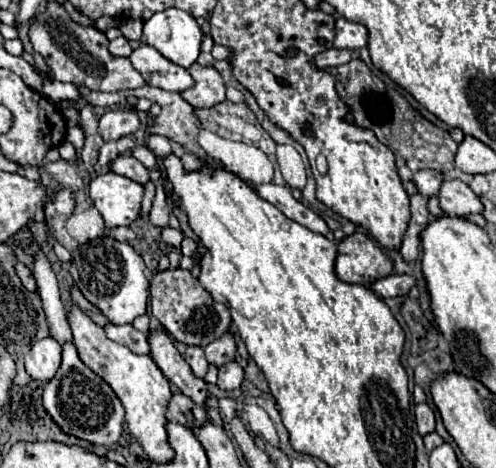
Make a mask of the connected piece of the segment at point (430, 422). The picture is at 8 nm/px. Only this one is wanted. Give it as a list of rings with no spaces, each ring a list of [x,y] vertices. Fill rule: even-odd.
[[[422,402],[416,406],[416,424],[418,424],[418,432],[424,436],[424,434],[430,434],[434,432],[434,426],[436,426],[436,418],[434,418],[434,410]]]

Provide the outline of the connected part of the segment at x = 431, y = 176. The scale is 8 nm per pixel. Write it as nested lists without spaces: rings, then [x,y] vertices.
[[[420,170],[414,174],[414,184],[418,188],[418,192],[426,198],[430,196],[438,196],[438,188],[442,186],[442,172],[438,170]]]

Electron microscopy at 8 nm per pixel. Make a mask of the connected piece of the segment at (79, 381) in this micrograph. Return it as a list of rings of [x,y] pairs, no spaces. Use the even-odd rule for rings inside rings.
[[[72,342],[62,346],[62,364],[56,376],[46,384],[42,404],[46,412],[50,412],[50,418],[62,428],[62,432],[76,436],[92,446],[112,448],[122,438],[126,414],[122,402],[114,390],[78,358],[76,346]]]

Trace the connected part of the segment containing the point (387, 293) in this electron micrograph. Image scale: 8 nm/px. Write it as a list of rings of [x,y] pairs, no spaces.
[[[390,274],[390,276],[380,278],[374,284],[370,284],[370,290],[382,300],[396,298],[396,296],[408,296],[412,288],[414,288],[414,278],[410,278],[406,274],[402,274],[402,276]]]

